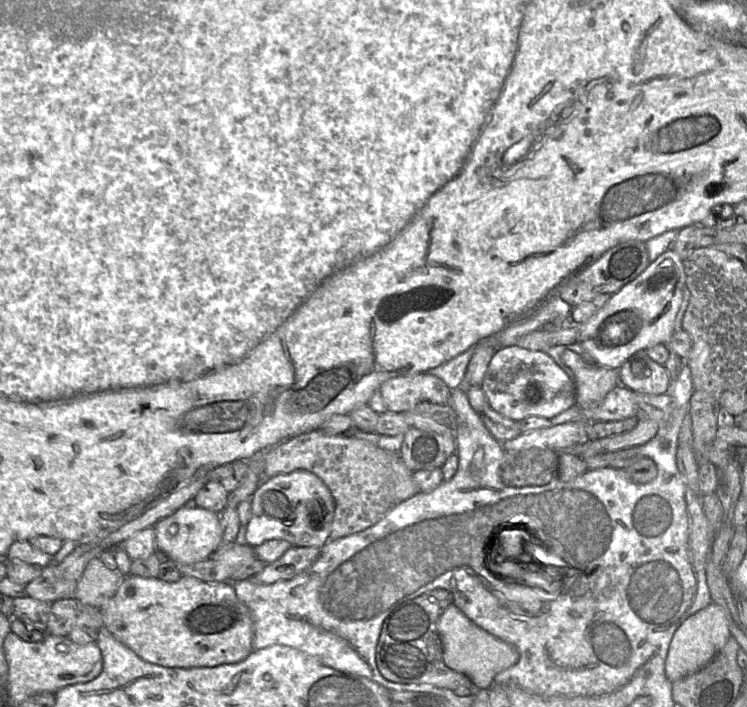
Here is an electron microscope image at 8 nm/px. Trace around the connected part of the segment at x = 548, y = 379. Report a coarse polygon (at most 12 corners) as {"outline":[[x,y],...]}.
{"outline":[[500,348],[482,390],[514,421],[576,405],[574,380],[544,351]]}

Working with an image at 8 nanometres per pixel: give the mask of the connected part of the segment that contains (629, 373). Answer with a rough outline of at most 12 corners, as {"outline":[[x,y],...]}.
{"outline":[[645,350],[618,369],[621,385],[665,394],[672,382],[665,366]]}

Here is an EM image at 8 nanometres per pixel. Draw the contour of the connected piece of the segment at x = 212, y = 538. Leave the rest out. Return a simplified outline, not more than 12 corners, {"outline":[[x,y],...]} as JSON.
{"outline":[[187,504],[155,525],[156,550],[176,564],[222,543],[220,514]]}

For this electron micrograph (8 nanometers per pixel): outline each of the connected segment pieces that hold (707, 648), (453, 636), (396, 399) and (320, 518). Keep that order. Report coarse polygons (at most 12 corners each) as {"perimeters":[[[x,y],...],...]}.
{"perimeters":[[[715,603],[674,632],[672,683],[705,666],[731,637]],[[453,603],[437,629],[444,663],[488,689],[519,652]],[[432,374],[386,380],[367,405],[405,412],[422,402],[450,404]],[[312,472],[264,478],[246,543],[330,540],[335,501]]]}

